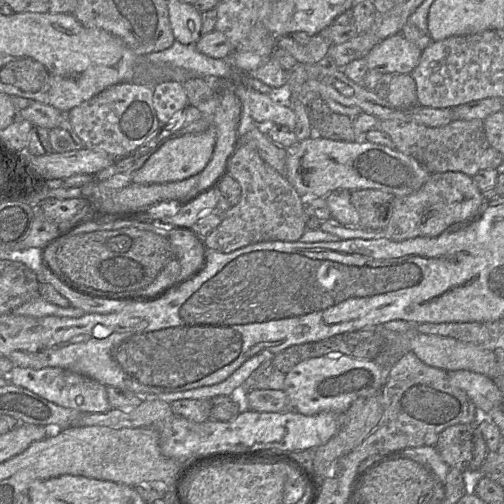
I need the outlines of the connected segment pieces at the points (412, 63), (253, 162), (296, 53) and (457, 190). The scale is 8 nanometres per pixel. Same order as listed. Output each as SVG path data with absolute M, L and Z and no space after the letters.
M401 33L381 40L364 58L369 70L376 70L387 77L395 74L410 74L418 65L422 50L407 40Z
M241 143L227 165L227 173L241 186L238 204L226 211L223 221L206 236L206 248L231 253L251 244L267 241L299 241L306 230L305 199L284 174L267 164L252 145Z
M294 32L280 37L277 46L287 50L299 64L316 64L326 58L330 42L321 34Z
M461 172L431 173L417 191L395 196L387 225L380 230L382 237L403 241L416 237L437 237L450 225L467 220L477 214L485 200L472 177Z

